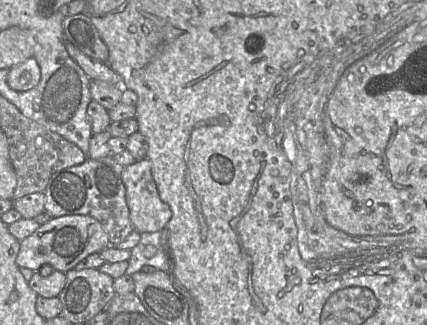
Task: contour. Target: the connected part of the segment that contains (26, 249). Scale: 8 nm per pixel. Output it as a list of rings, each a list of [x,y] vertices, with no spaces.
[[[66,215],[52,218],[47,223],[20,241],[16,258],[19,268],[38,272],[43,266],[51,266],[54,271],[67,273],[87,256],[100,253],[110,245],[107,233],[99,221],[88,215]]]

